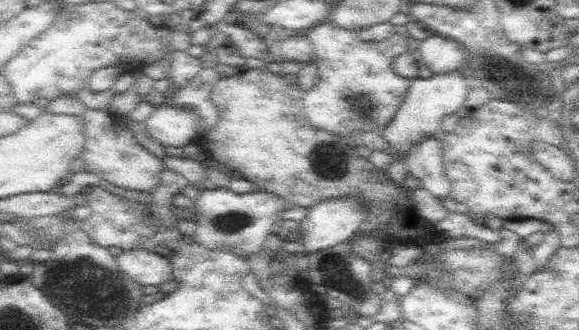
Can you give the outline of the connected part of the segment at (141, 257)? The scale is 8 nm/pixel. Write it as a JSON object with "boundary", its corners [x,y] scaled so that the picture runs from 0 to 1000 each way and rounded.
{"boundary":[[[249,752],[212,761],[202,776],[202,788],[207,815],[245,870],[276,867],[299,839],[294,785]]]}

